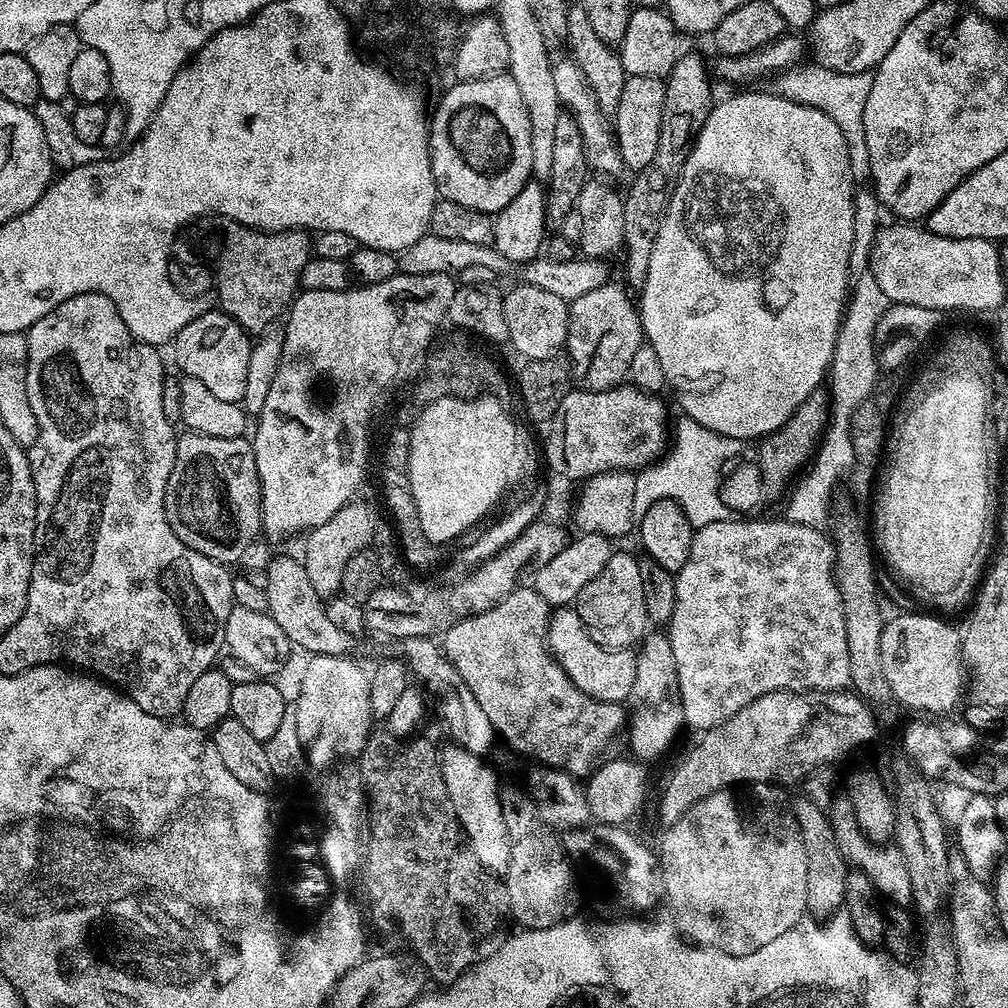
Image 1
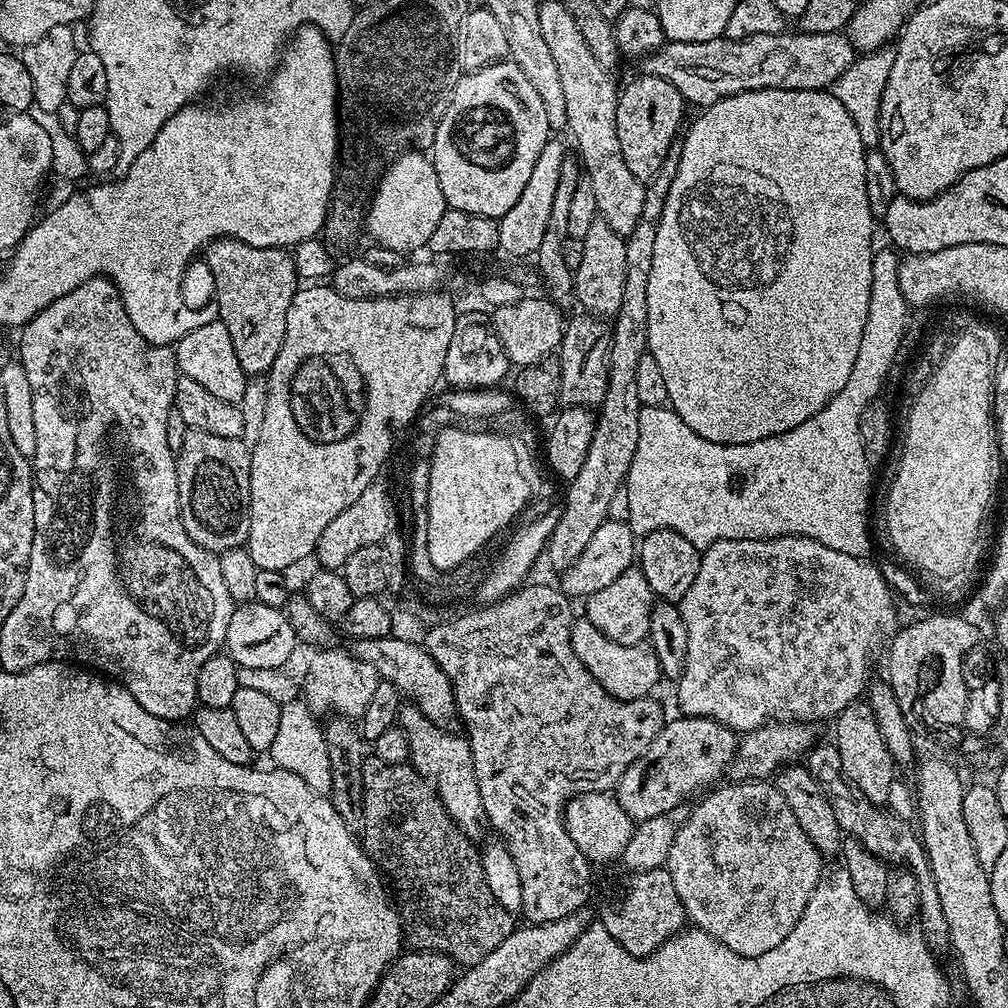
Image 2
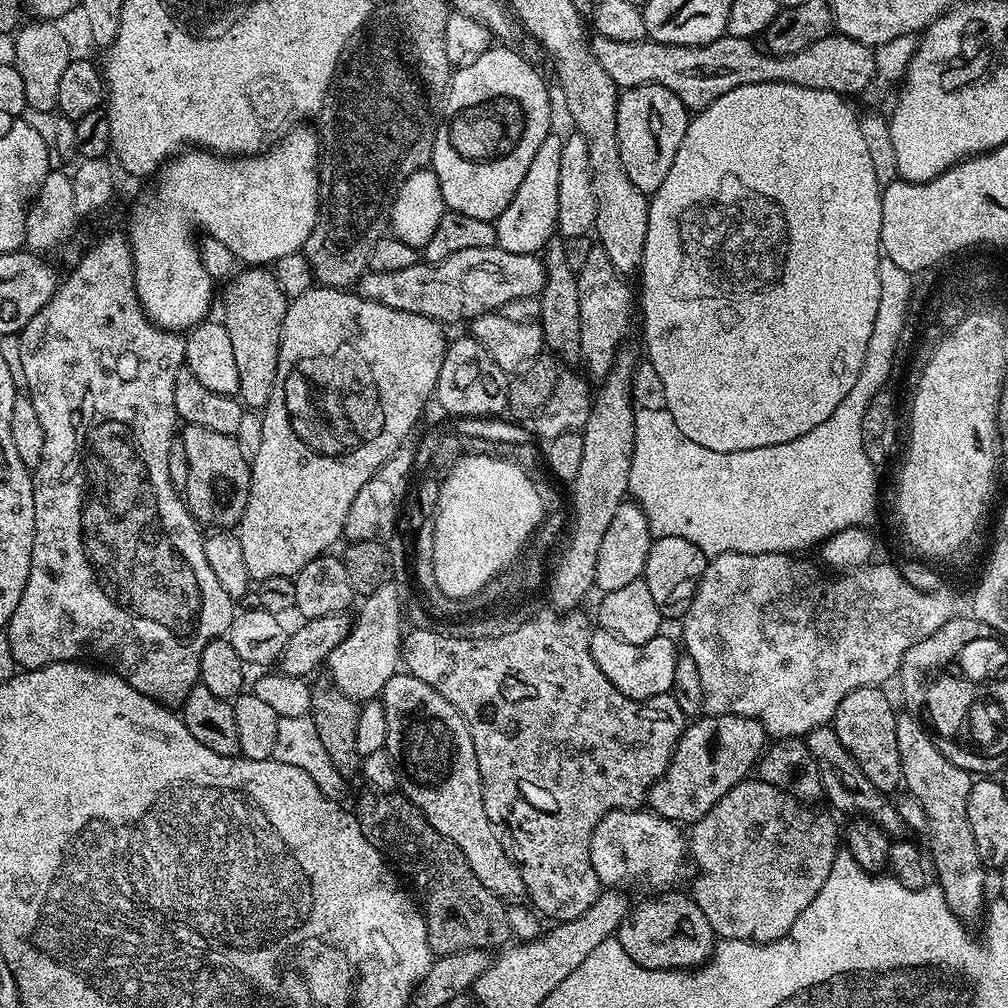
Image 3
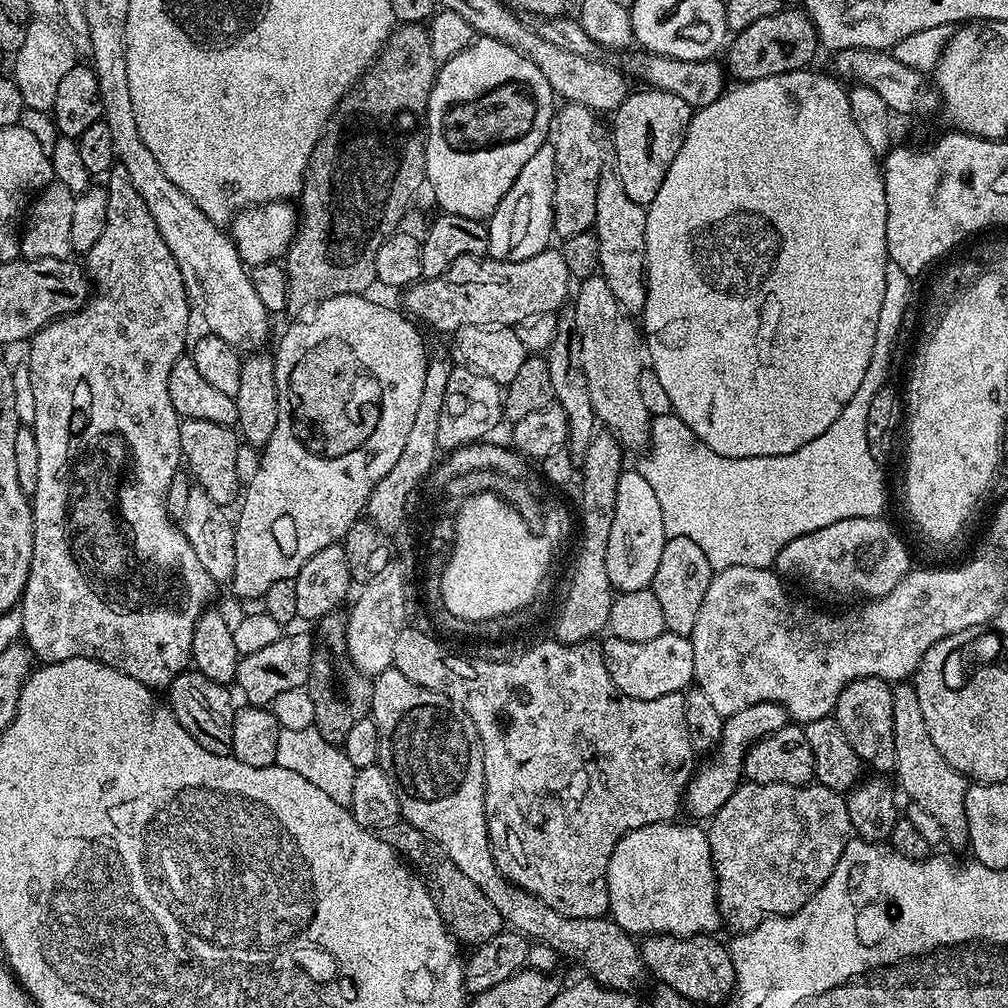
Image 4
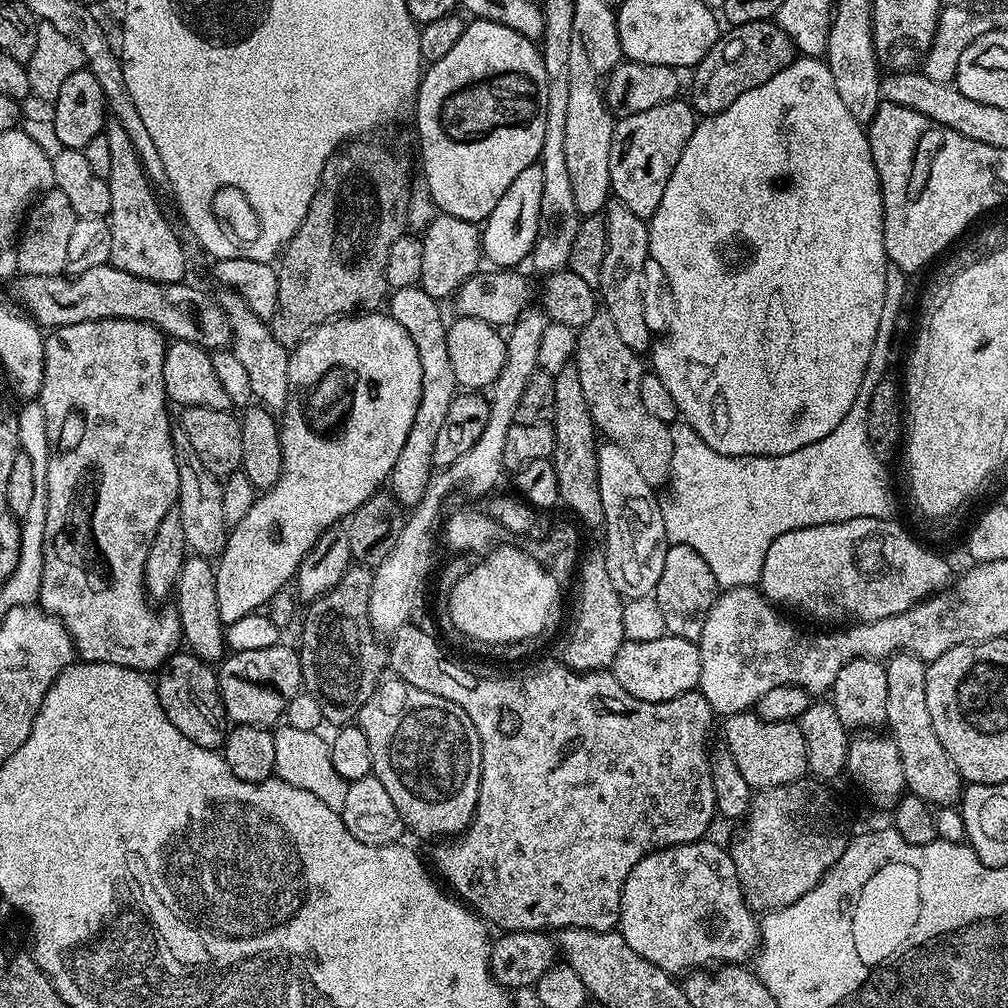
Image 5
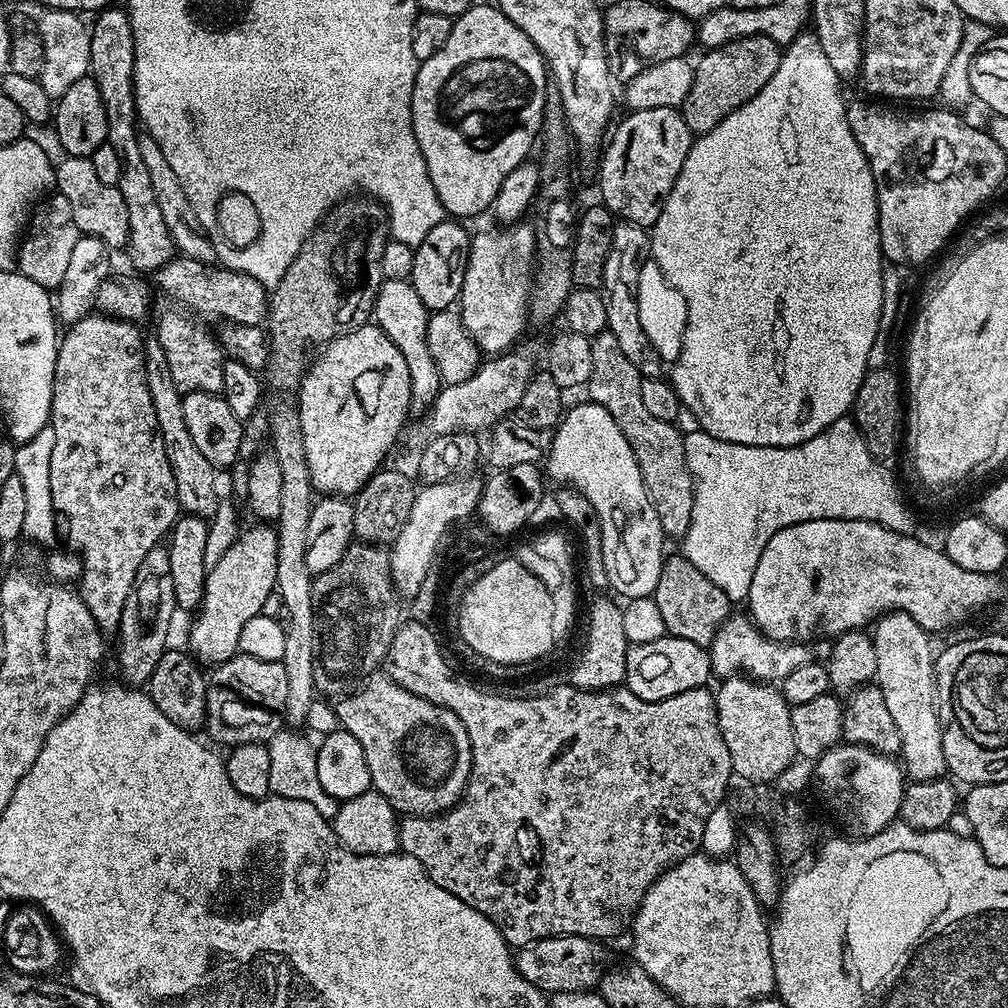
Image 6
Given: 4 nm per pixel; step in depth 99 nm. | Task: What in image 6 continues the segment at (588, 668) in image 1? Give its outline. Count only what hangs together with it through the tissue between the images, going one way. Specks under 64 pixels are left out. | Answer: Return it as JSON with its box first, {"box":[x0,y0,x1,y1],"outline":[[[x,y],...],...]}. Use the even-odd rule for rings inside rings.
{"box":[624,635,713,700],"outline":[[[665,635],[658,642],[633,644],[626,654],[624,684],[638,698],[643,700],[665,700],[682,694],[686,690],[703,688],[713,675],[712,657],[702,644],[686,642],[677,636]]]}

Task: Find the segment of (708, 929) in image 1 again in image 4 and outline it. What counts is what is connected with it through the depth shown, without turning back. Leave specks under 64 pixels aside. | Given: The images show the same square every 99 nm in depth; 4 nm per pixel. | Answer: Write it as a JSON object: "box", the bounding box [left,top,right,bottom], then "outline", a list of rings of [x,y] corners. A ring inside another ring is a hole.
{"box":[707,782,854,934],"outline":[[[751,782],[741,783],[734,794],[726,803],[716,811],[707,825],[708,841],[712,851],[712,860],[716,864],[716,897],[720,903],[720,914],[725,925],[729,924],[733,933],[739,934],[754,930],[763,920],[769,920],[772,916],[789,916],[792,912],[797,912],[806,902],[810,902],[812,895],[820,889],[834,874],[834,866],[838,866],[838,858],[848,841],[853,839],[854,833],[850,822],[850,810],[847,799],[841,793],[830,790],[826,786],[815,782],[810,784],[754,784]]]}

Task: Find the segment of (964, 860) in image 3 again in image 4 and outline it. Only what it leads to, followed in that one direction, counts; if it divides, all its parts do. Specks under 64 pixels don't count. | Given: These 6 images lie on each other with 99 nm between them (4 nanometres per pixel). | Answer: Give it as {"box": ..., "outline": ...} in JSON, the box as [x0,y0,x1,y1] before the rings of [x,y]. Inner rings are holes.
{"box":[892,682,969,848],"outline":[[[900,682],[892,688],[894,702],[894,750],[896,767],[894,776],[900,779],[906,795],[912,799],[915,807],[934,814],[942,822],[944,839],[956,848],[964,848],[968,842],[968,823],[966,822],[966,790],[969,781],[942,754],[926,730],[926,718],[922,718],[922,706],[918,706],[916,685],[912,682]]]}

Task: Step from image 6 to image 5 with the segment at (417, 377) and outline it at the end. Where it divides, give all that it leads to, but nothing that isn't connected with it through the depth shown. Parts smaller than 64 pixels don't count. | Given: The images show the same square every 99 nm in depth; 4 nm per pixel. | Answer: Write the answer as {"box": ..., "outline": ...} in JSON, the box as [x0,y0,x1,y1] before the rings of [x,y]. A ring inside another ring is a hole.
{"box":[387,287,458,510],"outline":[[[420,287],[397,288],[387,297],[388,315],[414,338],[414,347],[418,350],[418,362],[422,362],[422,398],[418,402],[418,414],[414,414],[414,426],[406,434],[406,443],[398,453],[398,462],[390,477],[390,491],[396,497],[397,504],[411,510],[426,494],[428,484],[434,475],[434,442],[442,426],[446,423],[446,414],[450,414],[450,402],[457,395],[458,385],[454,370],[450,367],[450,354],[446,351],[448,324],[440,313],[441,305],[426,290]]]}

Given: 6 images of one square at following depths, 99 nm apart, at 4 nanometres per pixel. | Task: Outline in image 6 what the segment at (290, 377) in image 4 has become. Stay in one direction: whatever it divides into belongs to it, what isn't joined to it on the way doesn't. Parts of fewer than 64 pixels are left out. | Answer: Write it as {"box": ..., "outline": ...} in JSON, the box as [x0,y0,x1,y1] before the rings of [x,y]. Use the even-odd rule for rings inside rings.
{"box":[188,323,412,666],"outline":[[[375,323],[363,324],[358,330],[342,334],[337,340],[323,345],[308,373],[300,380],[299,396],[302,442],[306,442],[306,466],[310,470],[313,489],[320,494],[355,497],[362,485],[381,471],[383,460],[404,428],[404,419],[410,416],[412,391],[406,358],[402,358],[398,346],[394,346]],[[260,522],[257,528],[245,527],[240,535],[222,554],[222,559],[209,568],[208,577],[204,579],[204,597],[196,621],[188,632],[188,644],[191,655],[201,665],[215,666],[224,664],[231,656],[240,652],[238,637],[250,618],[265,611],[264,603],[274,596],[276,585],[276,544],[275,527]]]}

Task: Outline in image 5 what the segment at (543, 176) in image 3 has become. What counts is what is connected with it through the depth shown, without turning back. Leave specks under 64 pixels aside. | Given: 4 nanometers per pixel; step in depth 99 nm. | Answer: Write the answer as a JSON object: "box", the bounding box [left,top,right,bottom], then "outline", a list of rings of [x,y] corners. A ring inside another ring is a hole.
{"box":[482,166,542,270],"outline":[[[533,166],[522,170],[514,182],[510,182],[506,194],[498,201],[498,206],[482,224],[482,252],[489,265],[500,270],[512,270],[529,259],[538,234],[538,218],[542,206],[542,170]]]}

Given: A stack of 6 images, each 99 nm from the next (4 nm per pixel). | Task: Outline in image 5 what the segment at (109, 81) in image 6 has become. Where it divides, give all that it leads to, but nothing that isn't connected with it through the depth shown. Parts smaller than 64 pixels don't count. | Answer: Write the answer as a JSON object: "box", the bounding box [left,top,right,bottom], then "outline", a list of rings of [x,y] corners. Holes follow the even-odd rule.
{"box":[106,119,185,284],"outline":[[[114,119],[107,121],[106,135],[110,142],[110,174],[107,179],[110,190],[110,215],[107,217],[110,262],[118,270],[126,270],[147,280],[157,280],[160,284],[181,283],[185,279],[184,248],[156,201],[157,189],[148,179],[134,150],[134,142],[130,142],[126,130],[122,130]]]}

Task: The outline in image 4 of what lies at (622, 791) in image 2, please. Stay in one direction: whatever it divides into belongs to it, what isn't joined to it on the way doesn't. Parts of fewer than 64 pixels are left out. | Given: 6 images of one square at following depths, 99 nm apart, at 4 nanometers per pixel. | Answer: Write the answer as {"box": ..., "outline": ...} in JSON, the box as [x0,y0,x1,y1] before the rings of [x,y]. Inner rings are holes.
{"box":[683,702,790,818],"outline":[[[758,702],[754,706],[746,706],[746,710],[738,710],[732,716],[727,717],[722,730],[722,738],[716,743],[714,751],[707,757],[708,760],[704,765],[697,767],[692,773],[692,780],[684,793],[683,803],[686,805],[686,812],[689,812],[689,817],[700,818],[696,816],[705,816],[711,818],[715,816],[716,811],[723,806],[730,798],[730,794],[734,794],[736,789],[742,783],[744,774],[744,759],[748,753],[748,749],[759,740],[770,735],[771,732],[776,732],[779,728],[784,728],[790,722],[787,708],[783,708],[780,704],[774,702]]]}

